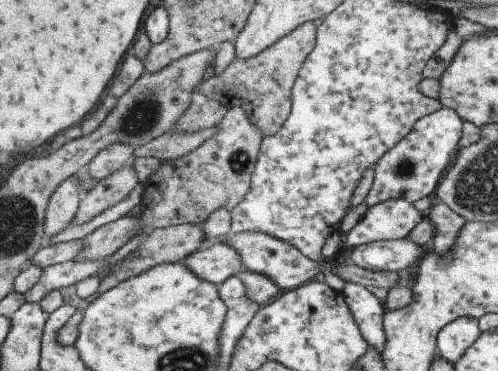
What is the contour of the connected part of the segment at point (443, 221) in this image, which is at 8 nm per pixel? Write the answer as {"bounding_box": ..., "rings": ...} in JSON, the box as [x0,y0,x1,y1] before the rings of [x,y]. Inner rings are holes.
{"bounding_box":[428,201,466,254],"rings":[[[442,201],[430,207],[428,217],[435,225],[432,250],[439,254],[447,254],[460,228],[466,223],[464,218],[456,215],[452,208]]]}

